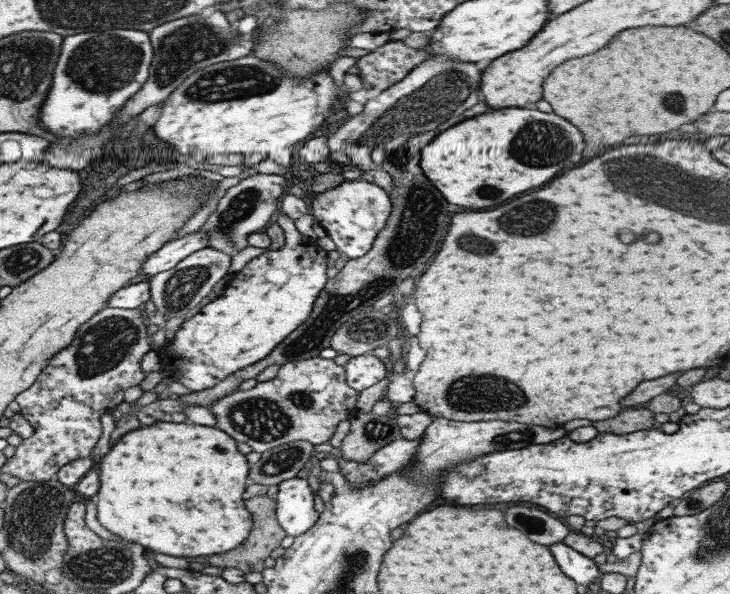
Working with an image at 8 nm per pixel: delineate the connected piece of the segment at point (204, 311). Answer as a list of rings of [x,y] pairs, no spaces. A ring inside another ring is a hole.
[[[280,213],[274,217],[283,233],[283,246],[279,250],[265,251],[252,258],[238,272],[231,274],[231,280],[218,297],[199,308],[195,316],[184,320],[172,335],[170,346],[162,346],[159,356],[165,360],[165,370],[177,372],[176,382],[190,390],[200,392],[221,383],[235,371],[261,361],[279,345],[285,337],[297,329],[309,317],[313,303],[327,282],[326,252],[317,246],[316,240],[299,234],[289,217]]]

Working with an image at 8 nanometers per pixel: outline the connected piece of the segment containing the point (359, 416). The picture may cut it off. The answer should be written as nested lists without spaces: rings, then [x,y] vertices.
[[[393,411],[377,416],[372,412],[357,412],[348,420],[348,433],[338,448],[341,461],[363,463],[380,447],[400,436],[397,414]]]

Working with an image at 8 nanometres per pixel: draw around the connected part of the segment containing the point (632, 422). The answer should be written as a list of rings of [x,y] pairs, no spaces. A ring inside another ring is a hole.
[[[625,410],[625,412],[621,412],[619,416],[615,416],[611,420],[593,422],[591,426],[597,432],[605,432],[605,434],[629,434],[629,432],[645,430],[653,422],[651,412],[647,412],[647,410]]]

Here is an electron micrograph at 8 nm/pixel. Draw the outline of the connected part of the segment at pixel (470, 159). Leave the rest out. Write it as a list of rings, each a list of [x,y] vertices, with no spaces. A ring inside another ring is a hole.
[[[503,108],[439,132],[419,151],[419,168],[449,204],[477,210],[541,186],[559,170],[575,168],[581,150],[581,134],[567,120],[539,110]]]

